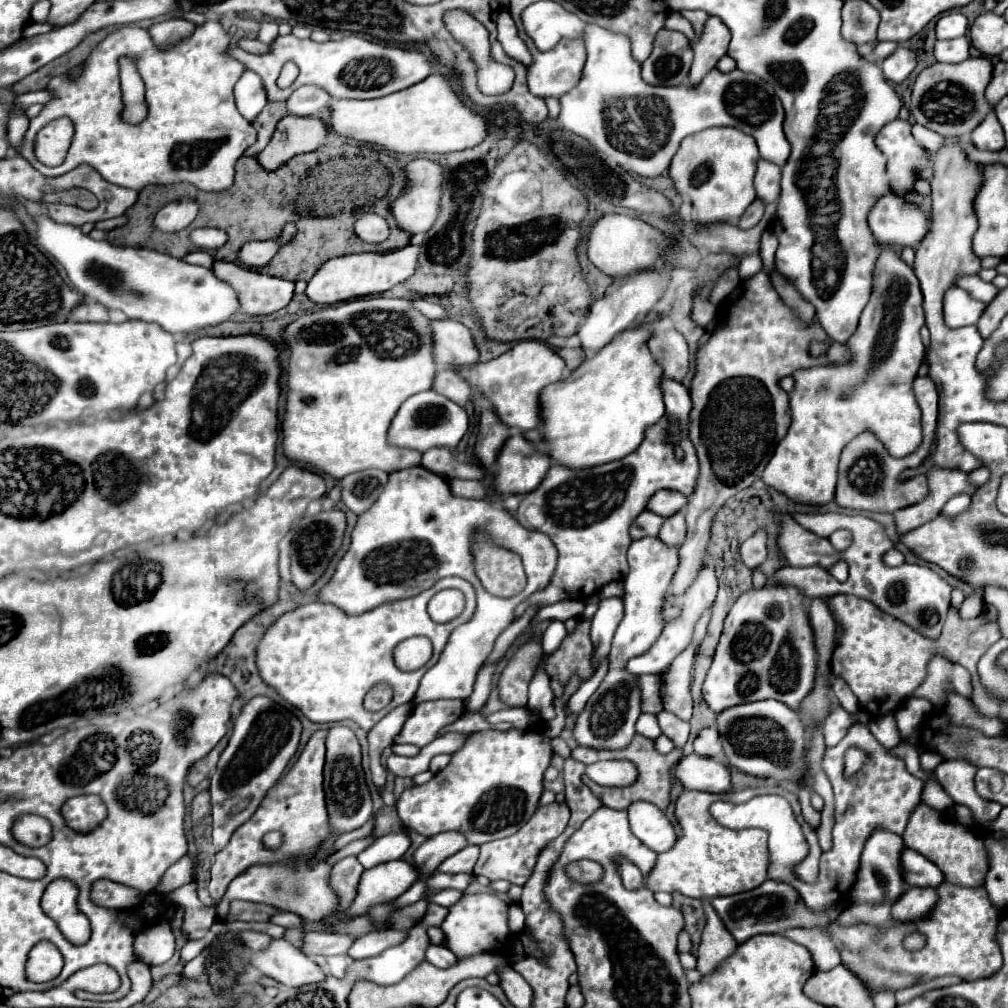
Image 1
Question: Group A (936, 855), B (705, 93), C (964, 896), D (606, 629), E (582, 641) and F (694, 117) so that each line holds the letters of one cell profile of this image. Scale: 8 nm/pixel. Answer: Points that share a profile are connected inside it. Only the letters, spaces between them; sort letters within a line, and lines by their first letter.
A
B F
C
D
E

